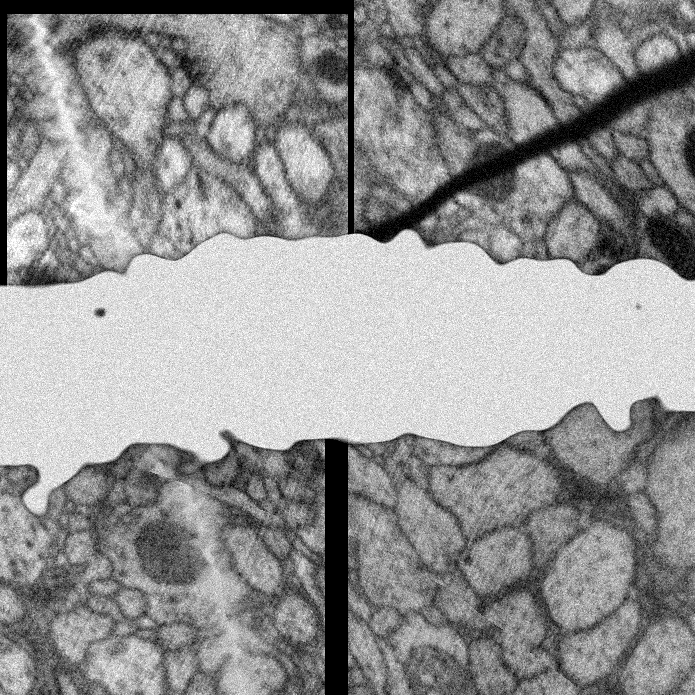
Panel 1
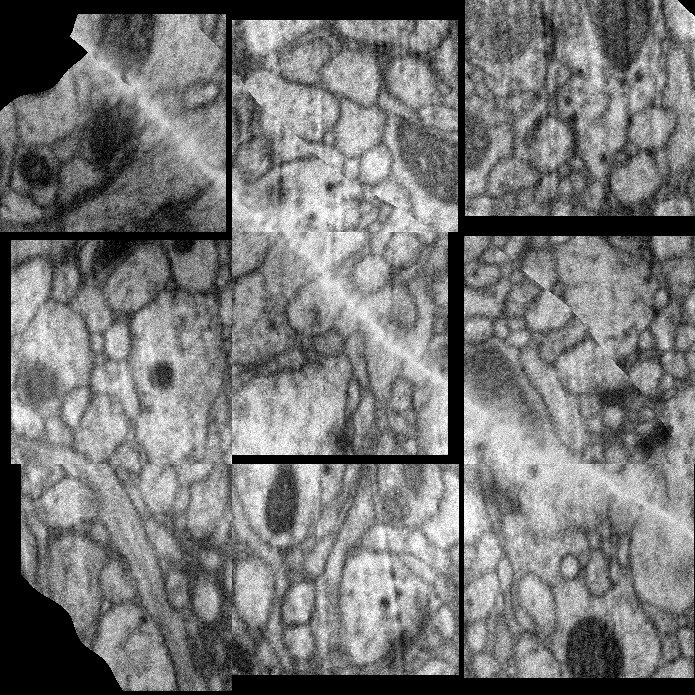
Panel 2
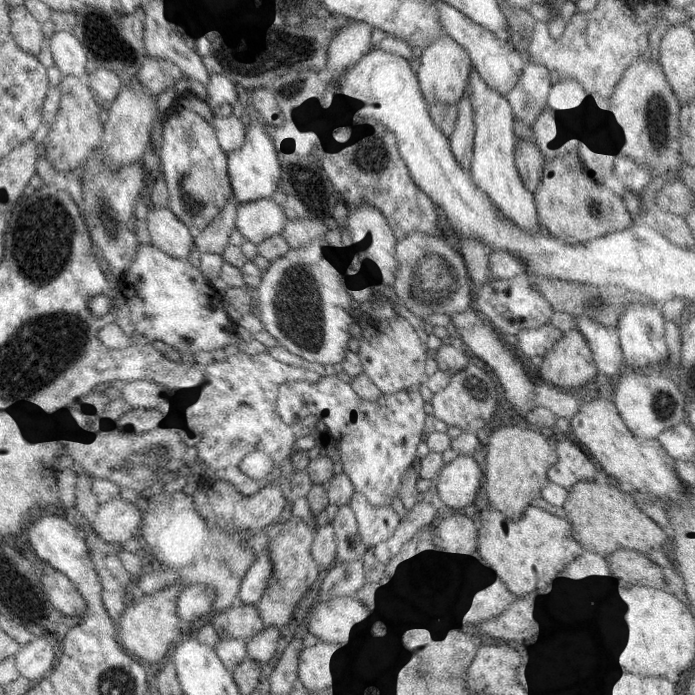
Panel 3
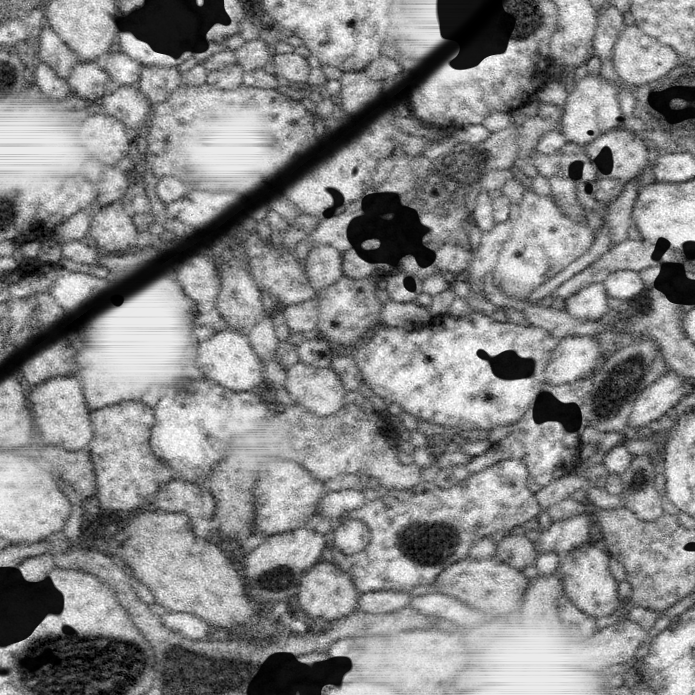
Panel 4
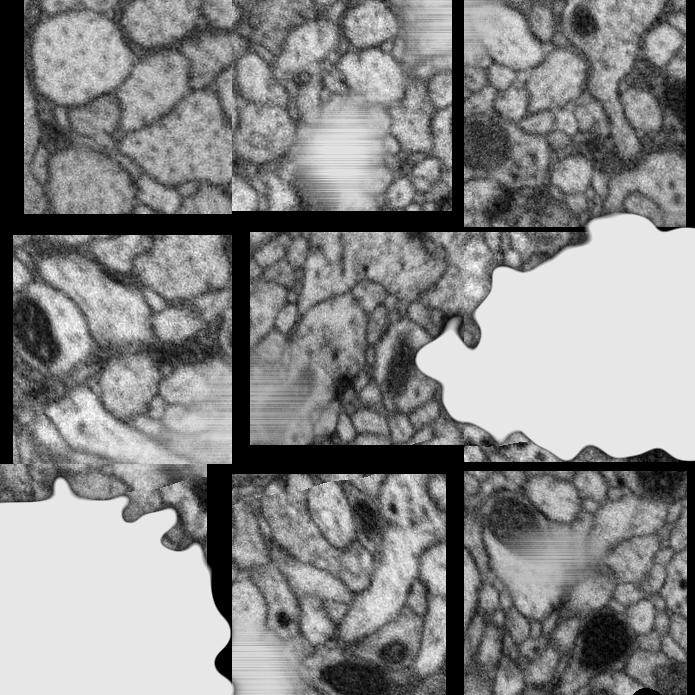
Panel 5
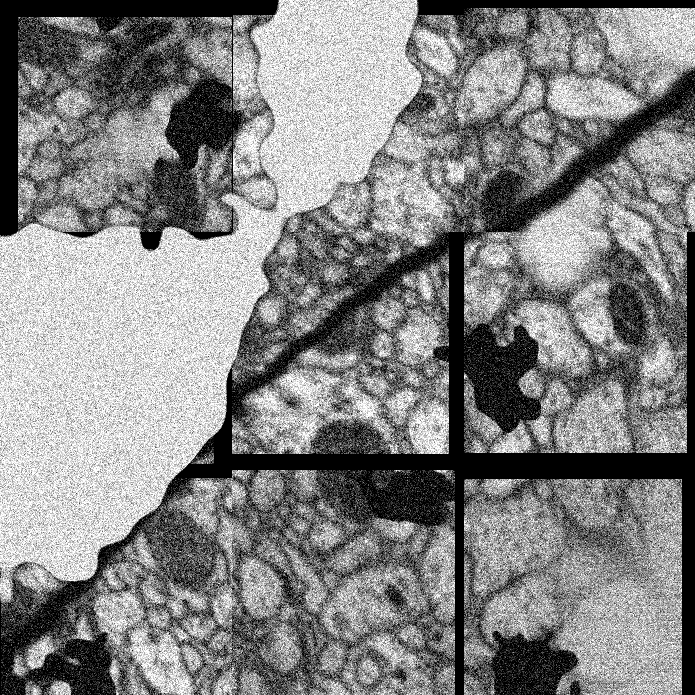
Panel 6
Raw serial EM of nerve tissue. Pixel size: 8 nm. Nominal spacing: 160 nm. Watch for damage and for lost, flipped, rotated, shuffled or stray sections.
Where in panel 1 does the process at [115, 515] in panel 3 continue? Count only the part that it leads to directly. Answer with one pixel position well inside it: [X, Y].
[80, 548]

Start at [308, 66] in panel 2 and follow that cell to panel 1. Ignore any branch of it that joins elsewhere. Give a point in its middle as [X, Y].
[551, 527]

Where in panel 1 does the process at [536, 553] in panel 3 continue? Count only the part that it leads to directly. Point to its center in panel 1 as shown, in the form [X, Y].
[497, 493]

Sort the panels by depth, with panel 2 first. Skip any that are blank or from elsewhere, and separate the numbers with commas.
2, 4, 1, 6, 5, 3

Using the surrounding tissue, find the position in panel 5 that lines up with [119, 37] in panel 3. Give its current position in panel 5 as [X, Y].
[589, 642]

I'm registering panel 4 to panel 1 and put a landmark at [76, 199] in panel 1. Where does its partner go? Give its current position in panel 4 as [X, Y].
[593, 124]

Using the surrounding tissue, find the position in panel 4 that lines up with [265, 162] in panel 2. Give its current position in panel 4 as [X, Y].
[187, 485]

